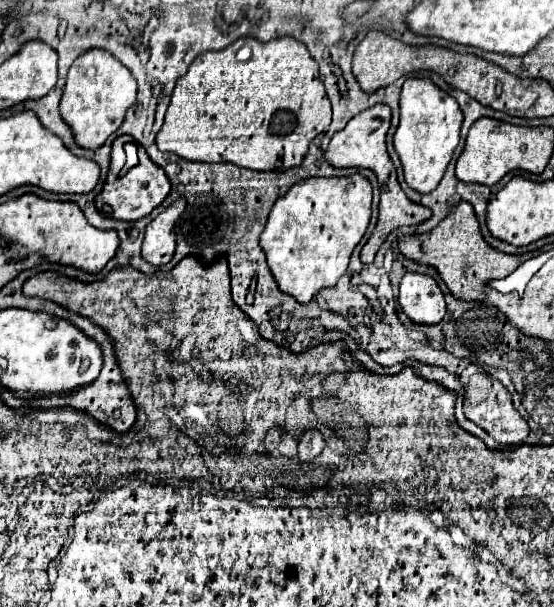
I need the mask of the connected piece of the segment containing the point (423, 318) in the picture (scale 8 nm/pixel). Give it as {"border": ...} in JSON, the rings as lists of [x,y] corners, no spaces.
{"border":[[[406,272],[400,282],[398,302],[416,324],[438,324],[446,314],[444,294],[428,274]]]}

